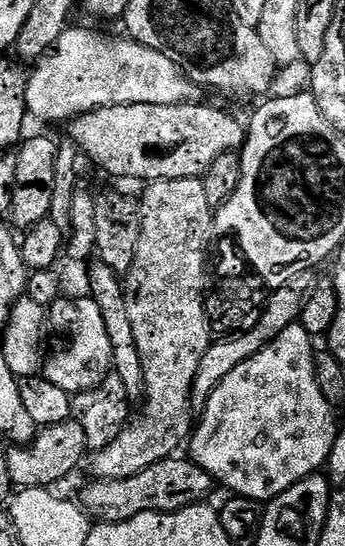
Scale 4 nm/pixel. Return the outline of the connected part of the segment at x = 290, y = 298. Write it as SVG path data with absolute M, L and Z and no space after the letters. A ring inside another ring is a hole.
M313 271L301 272L286 284L277 285L271 291L274 293L271 294L266 308L264 304L253 328L248 328L245 332L238 333L237 336L215 339L211 343L204 358L200 358L200 370L196 370L196 378L190 391L190 407L195 413L201 414L206 409L208 398L212 398L212 390L216 390L216 386L220 386L220 382L224 382L224 378L228 378L228 374L232 374L232 370L236 370L236 366L240 366L240 362L248 362L248 358L252 358L252 354L264 350L266 344L271 344L276 338L280 338L280 334L284 334L284 330L288 330L288 326L301 321L302 307L305 306L306 299L310 297L310 291L313 290L316 283L314 275Z

